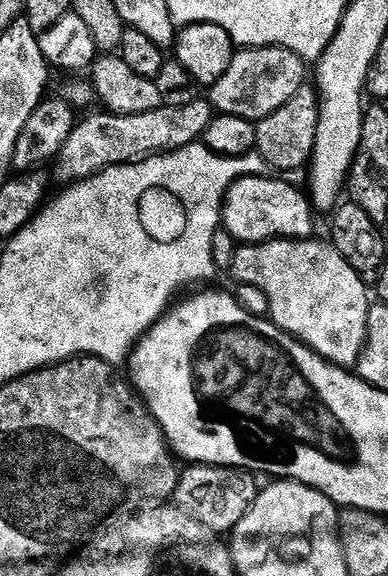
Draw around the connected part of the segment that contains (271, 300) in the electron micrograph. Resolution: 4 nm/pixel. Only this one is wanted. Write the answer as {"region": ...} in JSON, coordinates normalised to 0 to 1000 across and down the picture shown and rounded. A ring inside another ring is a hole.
{"region":[[[735,413],[722,417],[686,417],[675,424],[626,424],[606,429],[603,453],[593,458],[593,472],[608,484],[624,491],[634,500],[657,500],[686,512],[686,524],[691,530],[693,554],[704,556],[706,564],[716,569],[729,569],[742,582],[758,583],[778,597],[789,597],[814,615],[825,615],[838,622],[848,632],[863,632],[879,639],[902,642],[915,637],[928,622],[928,615],[943,599],[943,582],[948,580],[948,545],[954,543],[954,531],[959,526],[959,514],[954,516],[948,495],[933,484],[928,476],[918,476],[918,469],[907,469],[907,462],[897,462],[897,455],[887,455],[887,441],[876,441],[876,434],[866,434],[858,422],[843,420],[838,415],[791,413],[784,417],[740,417]]]}

